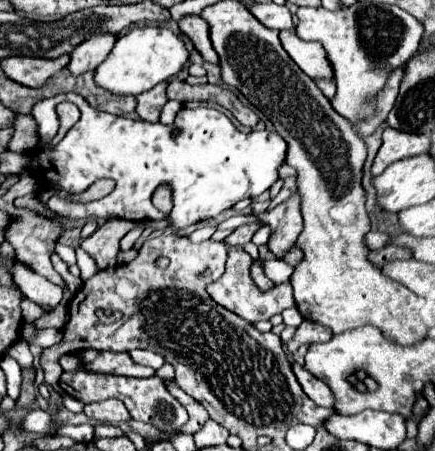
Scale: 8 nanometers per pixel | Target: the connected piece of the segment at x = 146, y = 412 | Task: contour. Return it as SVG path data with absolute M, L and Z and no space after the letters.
M79 361L79 367L75 373L67 373L63 371L61 379L59 379L59 387L75 397L81 399L83 403L93 403L93 401L103 401L103 399L119 399L125 401L125 407L131 415L131 419L137 421L147 421L153 427L157 427L159 431L175 431L179 429L185 421L187 421L187 411L185 407L167 391L167 387L163 385L161 379L157 377L149 377L149 379L133 379L133 377L123 377L119 375L103 375L103 373L91 373L85 367L85 361Z

